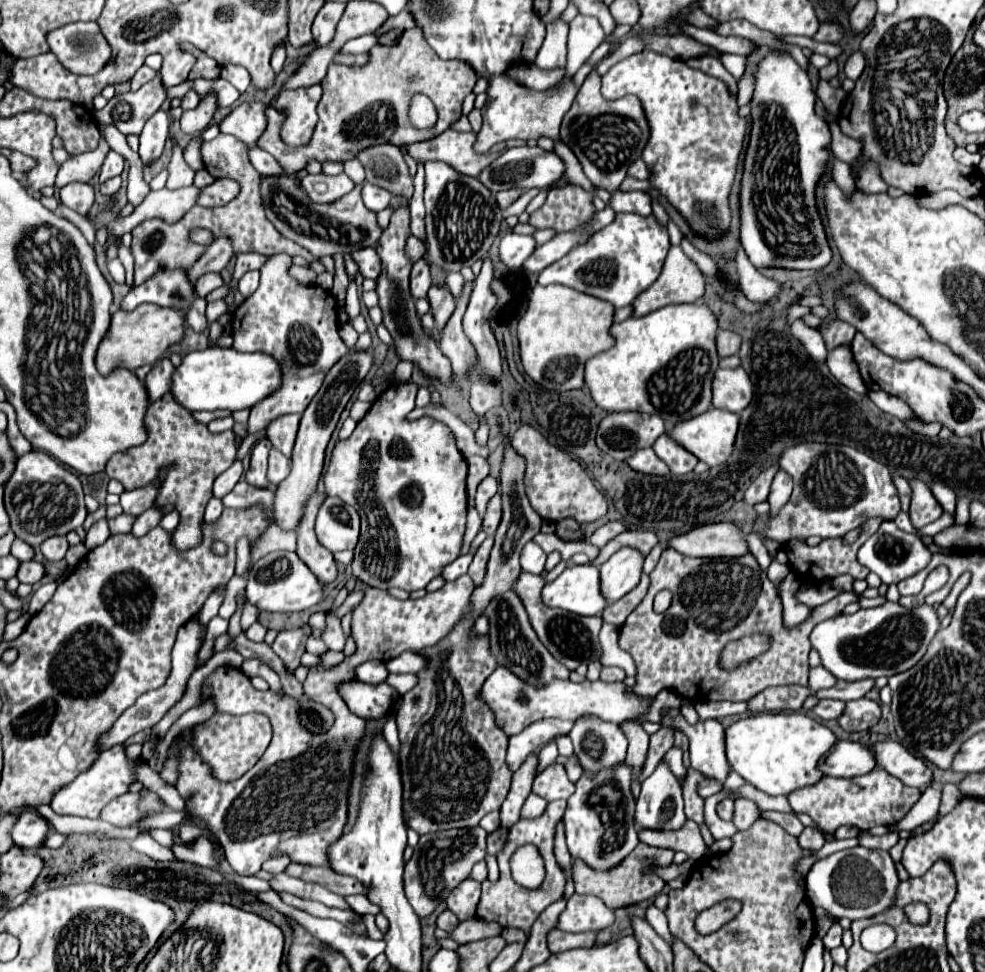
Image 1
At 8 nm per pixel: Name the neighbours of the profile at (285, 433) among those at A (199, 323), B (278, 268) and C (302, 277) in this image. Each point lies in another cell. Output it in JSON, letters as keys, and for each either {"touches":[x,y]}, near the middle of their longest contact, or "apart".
{"A":"apart","B":{"touches":[280,416]},"C":"apart"}

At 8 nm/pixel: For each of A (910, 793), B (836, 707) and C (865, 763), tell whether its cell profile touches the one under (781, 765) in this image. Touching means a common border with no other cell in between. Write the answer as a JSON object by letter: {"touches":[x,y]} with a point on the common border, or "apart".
{"A":{"touches":[805,786]},"B":{"touches":[814,716]},"C":{"touches":[821,757]}}

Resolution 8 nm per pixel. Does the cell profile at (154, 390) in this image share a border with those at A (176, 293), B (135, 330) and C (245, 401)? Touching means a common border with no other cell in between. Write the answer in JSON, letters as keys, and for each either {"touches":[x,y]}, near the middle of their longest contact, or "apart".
{"A":"apart","B":{"touches":[158,359]},"C":{"touches":[170,379]}}

